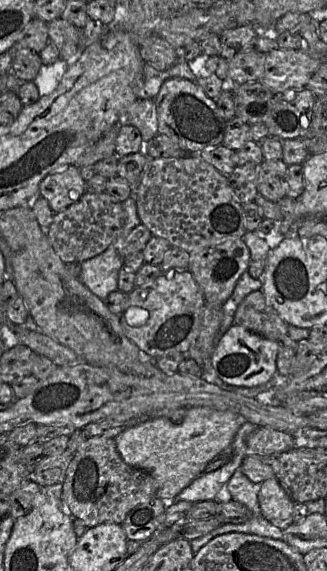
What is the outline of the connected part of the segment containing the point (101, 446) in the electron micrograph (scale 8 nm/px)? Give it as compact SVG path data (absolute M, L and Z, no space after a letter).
M104 436L87 438L76 451L63 481L63 500L73 519L78 518L88 527L104 523L122 524L127 514L136 506L157 496L157 482L148 472L128 465L120 456L115 439Z

